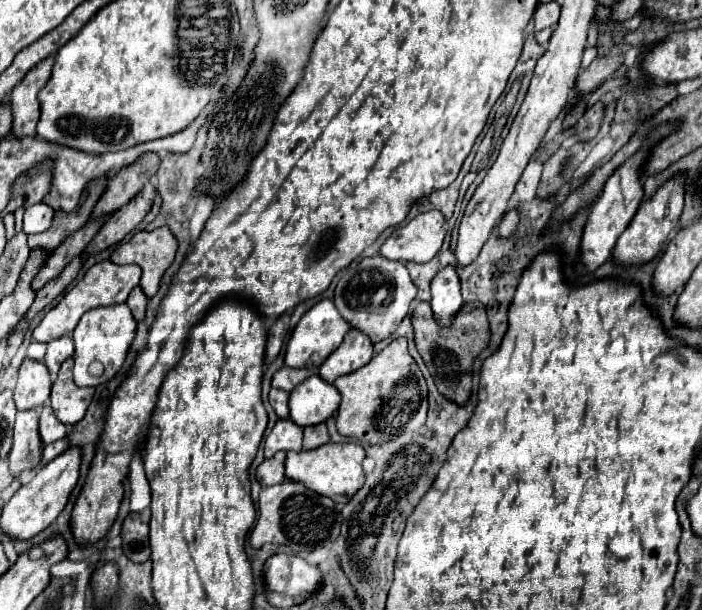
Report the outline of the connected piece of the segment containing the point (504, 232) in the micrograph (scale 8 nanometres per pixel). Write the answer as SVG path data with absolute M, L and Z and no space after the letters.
M507 211L507 215L503 217L503 221L501 221L501 227L499 227L499 233L501 233L501 237L509 237L513 231L515 231L515 227L517 227L517 211Z

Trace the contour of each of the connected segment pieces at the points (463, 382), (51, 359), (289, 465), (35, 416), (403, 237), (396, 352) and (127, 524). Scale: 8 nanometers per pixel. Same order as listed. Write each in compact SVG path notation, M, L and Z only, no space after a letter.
M423 301L415 309L411 323L415 331L417 351L423 357L425 365L429 367L437 389L443 395L447 395L447 399L465 403L471 395L471 363L489 341L489 325L485 309L483 307L471 309L465 305L463 311L459 311L459 315L455 315L455 319L451 321L451 327L439 327L439 323L435 323L435 317L431 315L431 305Z
M63 335L51 343L47 343L47 353L45 353L45 365L51 373L51 377L55 379L61 363L73 355L73 339L69 335Z
M325 443L323 447L299 453L287 453L285 475L289 481L303 483L307 489L335 499L335 503L347 503L349 497L363 485L361 461L365 451L359 443Z
M35 409L17 411L13 447L7 455L11 475L19 477L23 471L35 469L41 463L41 455L43 441L39 439L39 413Z
M441 211L419 213L407 225L399 225L381 245L381 255L397 261L427 263L445 239L445 217Z
M393 339L365 367L341 375L333 381L341 393L341 405L335 413L337 431L345 437L355 437L367 445L387 443L403 433L419 431L427 421L429 397L425 377L407 351L407 339Z
M143 509L139 513L129 513L127 519L123 521L123 553L135 561L135 563L145 563L151 557L149 549L149 509Z

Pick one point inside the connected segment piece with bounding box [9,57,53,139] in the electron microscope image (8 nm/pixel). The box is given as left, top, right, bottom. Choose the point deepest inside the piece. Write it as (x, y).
(25, 106)

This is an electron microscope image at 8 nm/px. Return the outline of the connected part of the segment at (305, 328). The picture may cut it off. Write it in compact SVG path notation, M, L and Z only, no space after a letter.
M321 299L307 313L303 313L301 321L293 329L289 343L287 343L287 351L285 351L285 365L287 367L307 367L311 371L317 371L321 363L343 343L343 337L349 329L351 325L339 315L333 301Z

